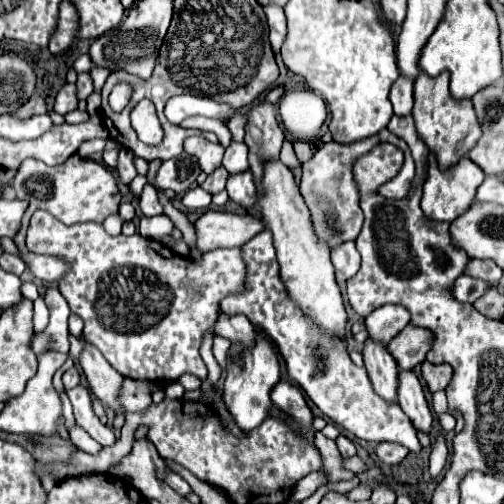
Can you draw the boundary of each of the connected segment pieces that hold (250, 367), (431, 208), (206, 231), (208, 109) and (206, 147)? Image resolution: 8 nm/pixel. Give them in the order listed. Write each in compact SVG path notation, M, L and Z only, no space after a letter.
M258 336L256 346L250 350L242 350L242 346L230 348L228 374L226 374L226 382L222 390L222 402L234 416L234 422L244 432L252 432L270 416L270 408L272 408L270 392L278 384L278 380L280 380L280 366L278 366L278 358L270 340L266 340L264 336Z
M428 154L428 180L424 182L424 196L422 196L422 210L430 220L438 220L438 222L452 222L454 218L458 218L460 214L466 212L466 208L470 208L470 204L474 202L474 194L476 188L482 184L484 180L484 172L480 166L476 166L468 156L462 156L458 164L440 170L438 162L434 158L434 154Z
M204 212L196 222L196 248L200 252L210 252L214 248L234 248L244 246L250 238L264 230L262 220L250 214L230 214L230 212Z
M180 94L180 96L174 96L174 98L170 98L166 102L164 114L172 124L180 124L184 118L196 116L196 114L202 114L202 116L208 116L208 118L216 118L220 122L228 122L236 114L236 108L232 108L230 104L222 104L222 102L210 100L206 96Z
M202 136L186 138L184 140L184 150L198 158L198 162L200 162L200 166L206 174L212 174L222 164L224 146L222 144L212 144Z

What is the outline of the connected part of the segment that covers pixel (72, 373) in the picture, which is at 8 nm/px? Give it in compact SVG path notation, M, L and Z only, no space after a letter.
M72 366L70 370L66 370L64 376L62 376L62 382L64 382L64 388L66 388L66 390L78 386L78 384L80 384L80 372L78 372L78 368Z

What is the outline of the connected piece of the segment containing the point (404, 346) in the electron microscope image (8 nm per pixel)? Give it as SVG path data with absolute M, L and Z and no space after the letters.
M408 324L388 344L388 352L392 354L392 358L396 360L400 370L412 370L416 364L424 362L424 356L430 350L432 340L434 340L434 336L430 334L430 330L414 328Z

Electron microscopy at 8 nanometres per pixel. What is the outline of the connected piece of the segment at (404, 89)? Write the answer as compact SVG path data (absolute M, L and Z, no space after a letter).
M398 78L390 90L390 102L394 106L396 116L408 116L412 114L412 80L408 78Z

